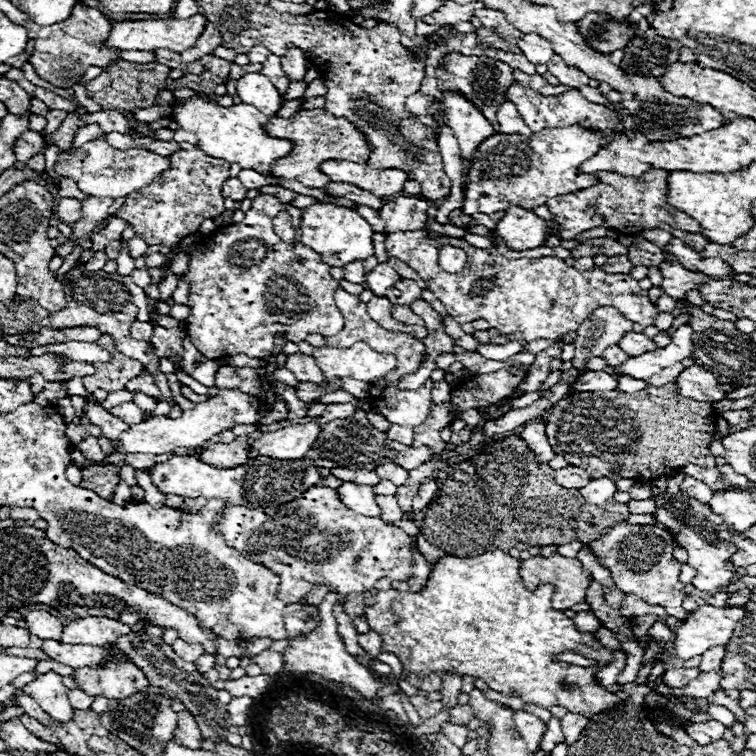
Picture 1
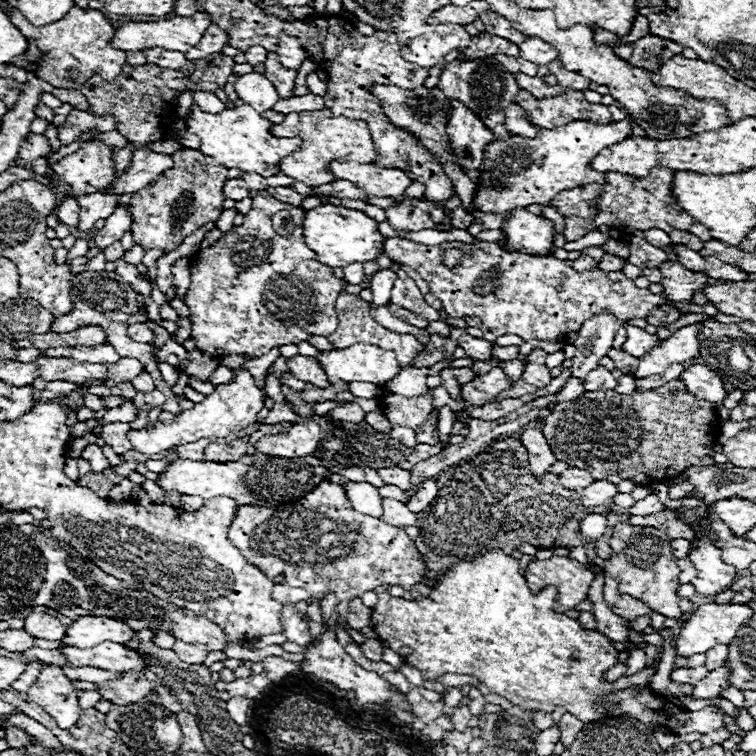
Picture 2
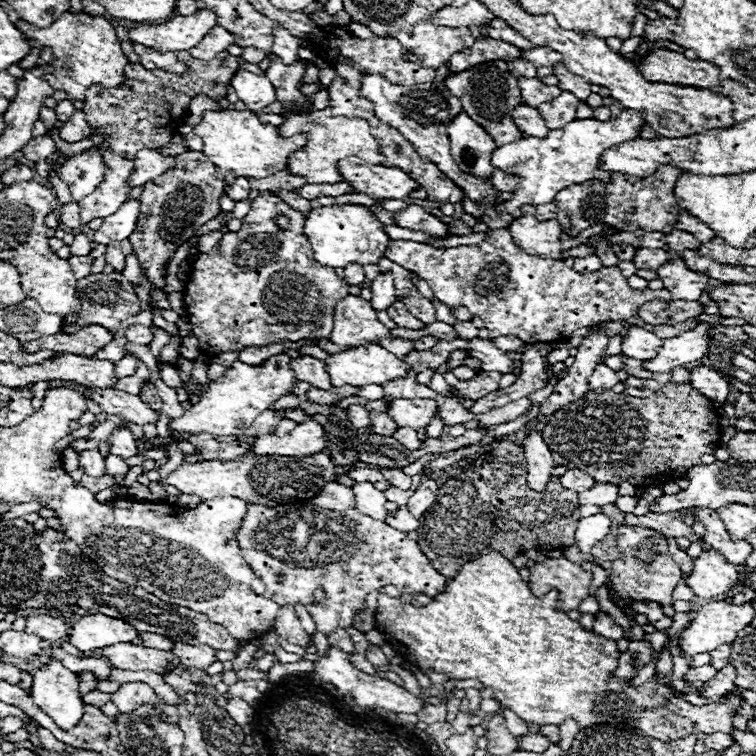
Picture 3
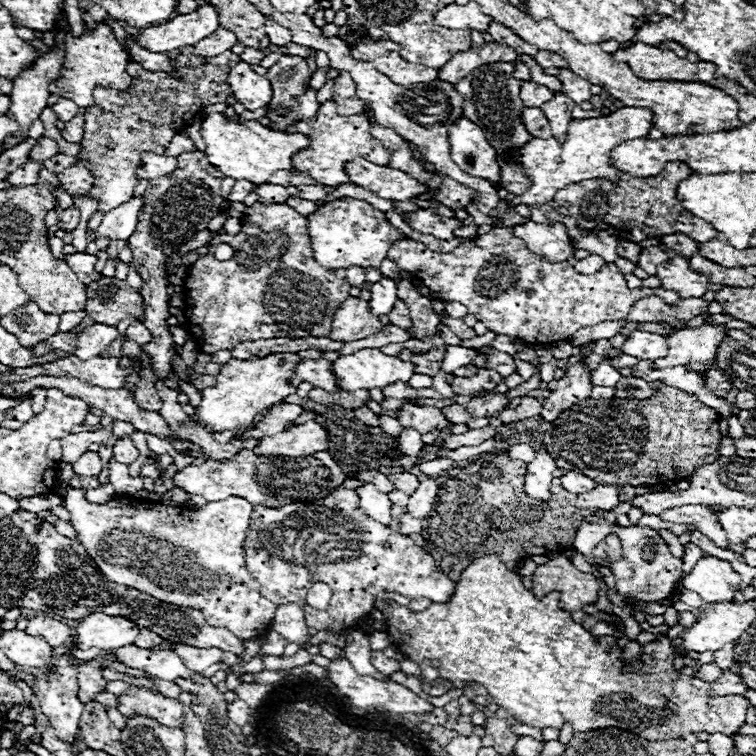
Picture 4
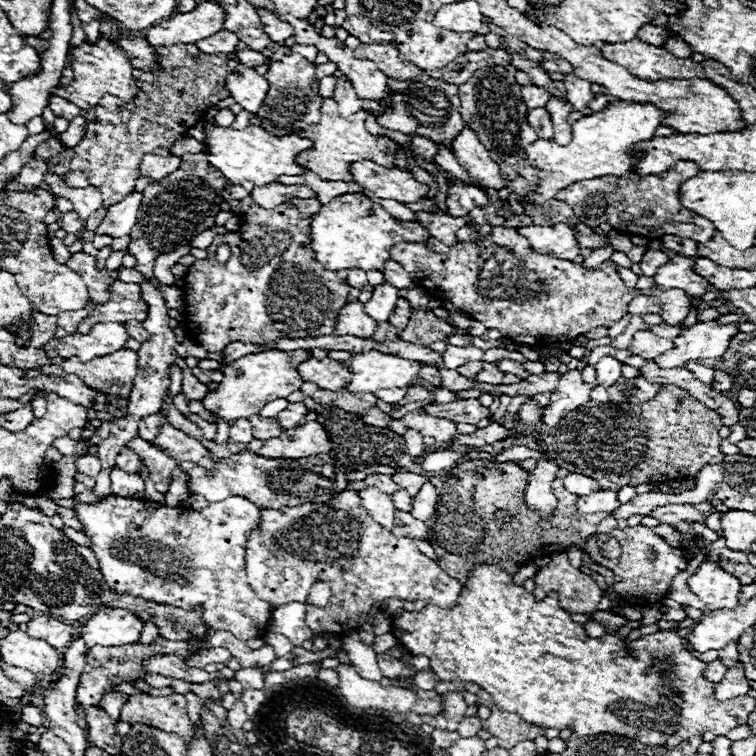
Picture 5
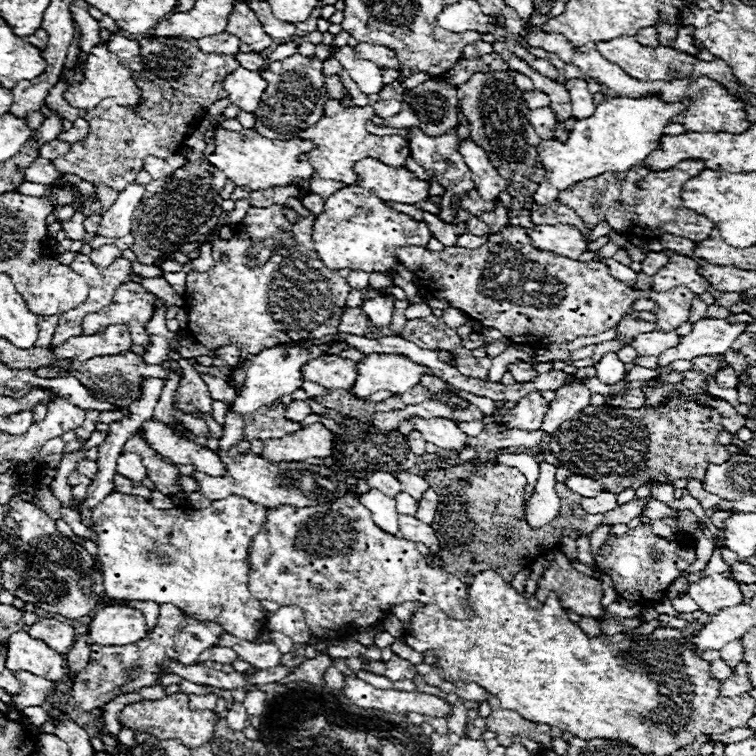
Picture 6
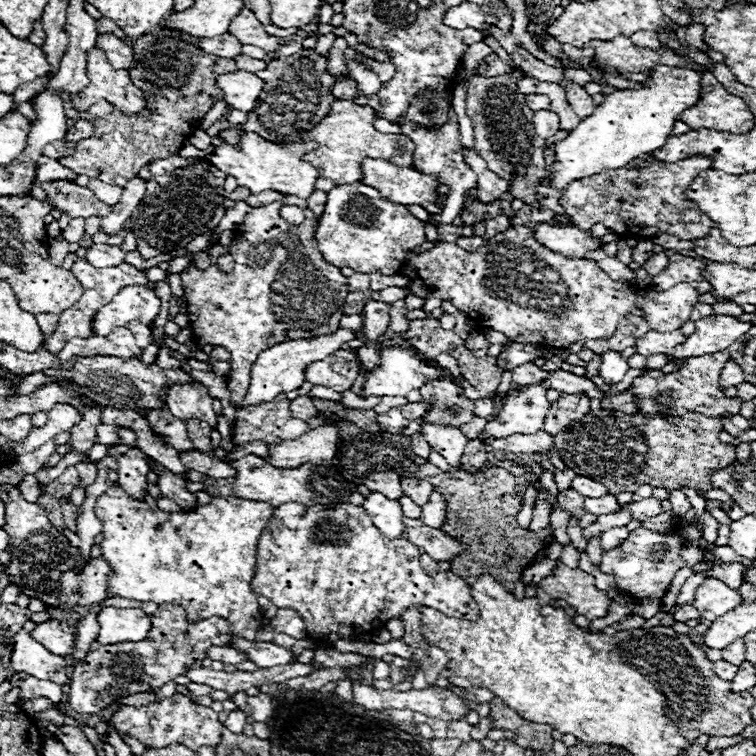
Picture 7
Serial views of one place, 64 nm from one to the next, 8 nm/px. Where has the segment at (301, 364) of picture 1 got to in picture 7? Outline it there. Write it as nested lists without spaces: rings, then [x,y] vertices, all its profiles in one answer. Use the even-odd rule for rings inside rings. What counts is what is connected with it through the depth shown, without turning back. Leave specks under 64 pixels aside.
[[[338,350],[318,360],[306,368],[306,382],[328,386],[336,392],[346,392],[352,388],[354,380],[358,378],[360,368],[356,366],[356,358],[352,350]]]

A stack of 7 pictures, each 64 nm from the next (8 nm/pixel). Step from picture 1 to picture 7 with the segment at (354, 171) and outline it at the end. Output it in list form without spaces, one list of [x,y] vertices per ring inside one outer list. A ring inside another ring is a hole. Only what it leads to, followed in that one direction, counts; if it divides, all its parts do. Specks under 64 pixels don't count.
[[[362,160],[362,184],[376,188],[382,198],[396,204],[436,202],[438,182],[414,168],[398,168],[386,160]]]

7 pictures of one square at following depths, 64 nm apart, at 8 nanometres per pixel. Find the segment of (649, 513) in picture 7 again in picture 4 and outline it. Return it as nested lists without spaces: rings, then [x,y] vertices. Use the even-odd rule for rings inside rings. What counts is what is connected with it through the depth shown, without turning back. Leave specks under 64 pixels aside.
[[[682,506],[682,508],[672,508],[660,514],[664,520],[668,522],[684,522],[684,524],[694,524],[700,528],[700,532],[704,536],[708,536],[716,546],[724,548],[724,550],[732,550],[736,554],[744,554],[746,544],[738,544],[738,548],[730,548],[730,544],[726,544],[726,532],[722,530],[716,512],[712,512],[706,506]]]

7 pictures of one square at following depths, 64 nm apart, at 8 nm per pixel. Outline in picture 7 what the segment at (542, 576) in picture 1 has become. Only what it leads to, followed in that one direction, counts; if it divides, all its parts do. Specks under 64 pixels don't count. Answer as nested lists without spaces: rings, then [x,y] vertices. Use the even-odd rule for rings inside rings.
[[[560,560],[554,566],[554,572],[538,584],[538,600],[540,604],[548,604],[550,598],[564,600],[578,614],[594,620],[606,616],[610,598],[604,590],[598,590],[594,584],[594,576],[580,568],[568,568]]]

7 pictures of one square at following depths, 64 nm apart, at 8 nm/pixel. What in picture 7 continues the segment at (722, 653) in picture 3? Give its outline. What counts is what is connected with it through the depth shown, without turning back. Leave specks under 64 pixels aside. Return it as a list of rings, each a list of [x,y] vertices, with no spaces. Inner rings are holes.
[[[734,640],[734,644],[728,644],[726,650],[722,650],[722,658],[732,662],[732,664],[742,664],[744,662],[744,642],[742,640]]]

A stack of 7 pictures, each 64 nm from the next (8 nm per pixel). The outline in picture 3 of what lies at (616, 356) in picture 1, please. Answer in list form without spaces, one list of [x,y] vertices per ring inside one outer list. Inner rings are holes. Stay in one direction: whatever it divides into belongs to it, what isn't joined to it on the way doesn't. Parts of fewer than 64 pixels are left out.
[[[624,356],[624,362],[622,362],[622,370],[628,374],[628,376],[640,376],[640,378],[652,378],[654,374],[642,370],[642,362],[640,360],[634,360],[634,358],[628,358]]]

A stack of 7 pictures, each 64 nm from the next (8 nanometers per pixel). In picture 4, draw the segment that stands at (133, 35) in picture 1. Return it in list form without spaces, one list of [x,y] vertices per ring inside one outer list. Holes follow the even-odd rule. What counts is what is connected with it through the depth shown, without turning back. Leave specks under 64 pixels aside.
[[[204,4],[192,14],[178,14],[168,22],[144,28],[136,34],[136,40],[152,52],[170,52],[194,46],[202,38],[210,36],[218,26],[218,12],[210,4]]]

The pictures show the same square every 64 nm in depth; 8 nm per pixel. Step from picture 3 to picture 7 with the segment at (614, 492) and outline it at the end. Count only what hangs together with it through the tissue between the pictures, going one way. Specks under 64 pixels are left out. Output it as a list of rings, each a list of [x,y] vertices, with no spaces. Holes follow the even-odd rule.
[[[606,494],[600,498],[584,498],[584,510],[590,514],[596,514],[596,516],[618,512],[618,508],[620,508],[620,504],[616,502],[614,494]]]

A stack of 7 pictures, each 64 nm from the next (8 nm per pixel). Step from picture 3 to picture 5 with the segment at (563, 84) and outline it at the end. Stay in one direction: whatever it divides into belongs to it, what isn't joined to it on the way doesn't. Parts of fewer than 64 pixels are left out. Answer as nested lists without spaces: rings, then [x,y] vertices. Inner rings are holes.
[[[564,74],[564,86],[566,86],[566,94],[568,94],[568,100],[574,104],[574,110],[582,112],[582,114],[592,114],[592,110],[586,108],[586,104],[594,98],[594,94],[590,92],[590,82],[588,80],[582,80],[574,74]]]

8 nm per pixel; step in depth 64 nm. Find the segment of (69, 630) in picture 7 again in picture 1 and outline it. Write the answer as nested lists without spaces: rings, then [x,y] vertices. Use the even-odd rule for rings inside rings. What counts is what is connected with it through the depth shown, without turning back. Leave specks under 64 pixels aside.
[[[30,610],[24,620],[30,626],[30,632],[40,640],[60,640],[60,634],[64,630],[64,624],[44,610]]]

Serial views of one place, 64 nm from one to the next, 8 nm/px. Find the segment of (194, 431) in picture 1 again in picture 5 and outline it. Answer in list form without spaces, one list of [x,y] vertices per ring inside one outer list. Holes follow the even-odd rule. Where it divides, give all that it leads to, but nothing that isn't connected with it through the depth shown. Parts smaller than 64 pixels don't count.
[[[268,350],[260,354],[248,354],[232,364],[222,366],[224,380],[216,390],[208,390],[202,404],[204,408],[214,416],[214,420],[222,418],[224,422],[250,418],[258,414],[268,402],[276,398],[286,398],[288,394],[296,392],[302,384],[302,378],[298,374],[298,364],[302,360],[308,360],[310,354],[306,350],[294,350],[294,352],[280,352],[280,350]]]

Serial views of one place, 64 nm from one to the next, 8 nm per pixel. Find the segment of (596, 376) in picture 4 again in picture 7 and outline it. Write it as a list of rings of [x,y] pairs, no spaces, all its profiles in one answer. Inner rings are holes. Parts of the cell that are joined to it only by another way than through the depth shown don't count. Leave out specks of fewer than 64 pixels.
[[[608,350],[602,354],[602,364],[600,364],[600,376],[604,378],[606,384],[618,384],[624,374],[628,372],[628,362],[622,360],[620,352]]]

